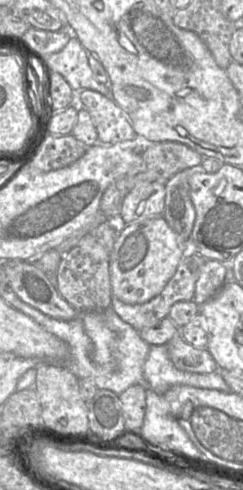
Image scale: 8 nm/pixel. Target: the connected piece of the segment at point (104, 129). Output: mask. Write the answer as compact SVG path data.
M93 90L81 92L81 105L91 115L98 134L98 143L113 145L136 139L126 113L113 100Z

